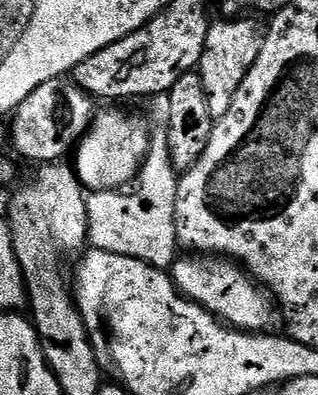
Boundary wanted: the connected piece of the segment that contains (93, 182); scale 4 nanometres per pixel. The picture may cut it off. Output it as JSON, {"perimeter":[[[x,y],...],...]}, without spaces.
{"perimeter":[[[97,112],[92,126],[88,128],[75,146],[74,172],[81,185],[88,191],[120,191],[137,180],[140,166],[150,148],[150,129],[140,117],[128,113]]]}

